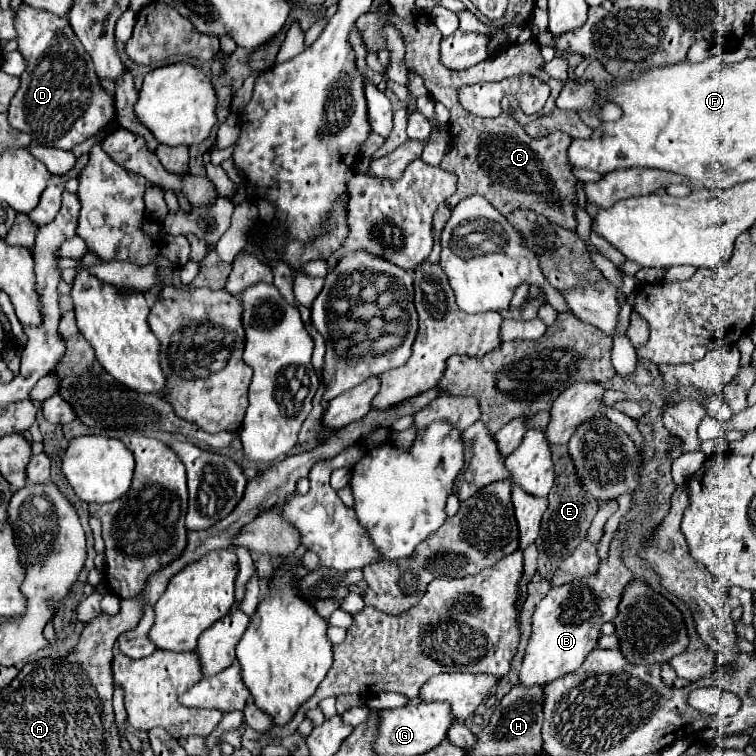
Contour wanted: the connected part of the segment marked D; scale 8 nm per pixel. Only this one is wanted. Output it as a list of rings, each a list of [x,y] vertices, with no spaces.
[[[23,3],[17,9],[15,25],[19,51],[27,61],[27,69],[7,111],[11,127],[29,133],[35,145],[69,151],[115,121],[113,99],[99,85],[93,61],[65,17]]]

